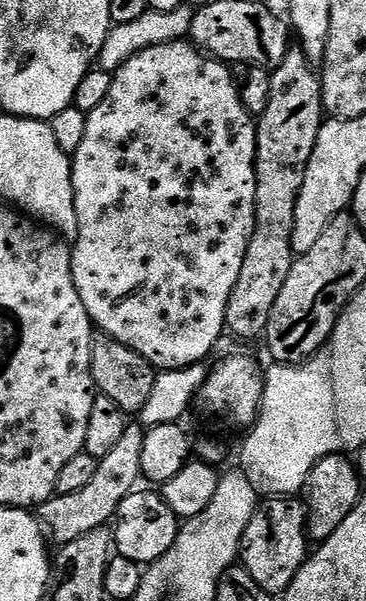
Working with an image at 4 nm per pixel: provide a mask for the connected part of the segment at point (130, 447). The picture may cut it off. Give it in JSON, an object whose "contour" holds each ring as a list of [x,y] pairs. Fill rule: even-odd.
{"contour":[[[129,424],[127,431],[123,431],[122,437],[119,438],[119,444],[102,461],[98,461],[95,475],[91,478],[91,483],[83,487],[83,491],[75,491],[75,495],[54,495],[50,501],[45,501],[39,506],[39,521],[47,530],[48,536],[57,540],[58,546],[71,543],[71,539],[79,539],[79,535],[87,535],[87,531],[104,529],[116,518],[123,499],[134,493],[138,488],[137,481],[142,480],[140,460],[143,455],[144,438],[145,429],[140,424]]]}

